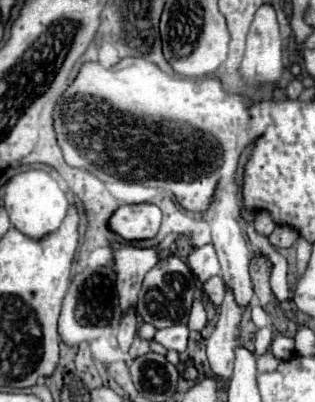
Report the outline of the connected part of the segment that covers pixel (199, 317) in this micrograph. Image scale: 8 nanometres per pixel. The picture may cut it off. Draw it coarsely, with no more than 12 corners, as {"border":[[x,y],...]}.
{"border":[[194,299],[188,327],[202,331],[206,311],[200,299]]}

